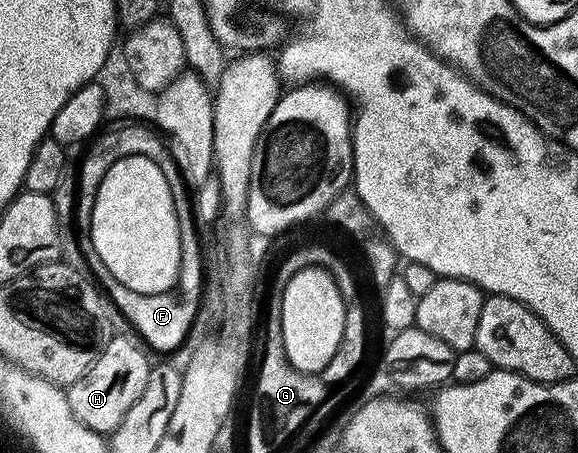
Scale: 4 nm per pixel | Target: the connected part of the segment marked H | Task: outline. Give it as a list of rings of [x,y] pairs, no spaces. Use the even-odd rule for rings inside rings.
[[[120,334],[113,335],[90,370],[86,370],[78,382],[67,385],[68,401],[70,410],[74,410],[74,418],[90,426],[90,430],[111,434],[124,421],[130,406],[142,398],[142,390],[146,390],[150,363],[144,357],[145,349],[135,339],[132,340]]]

